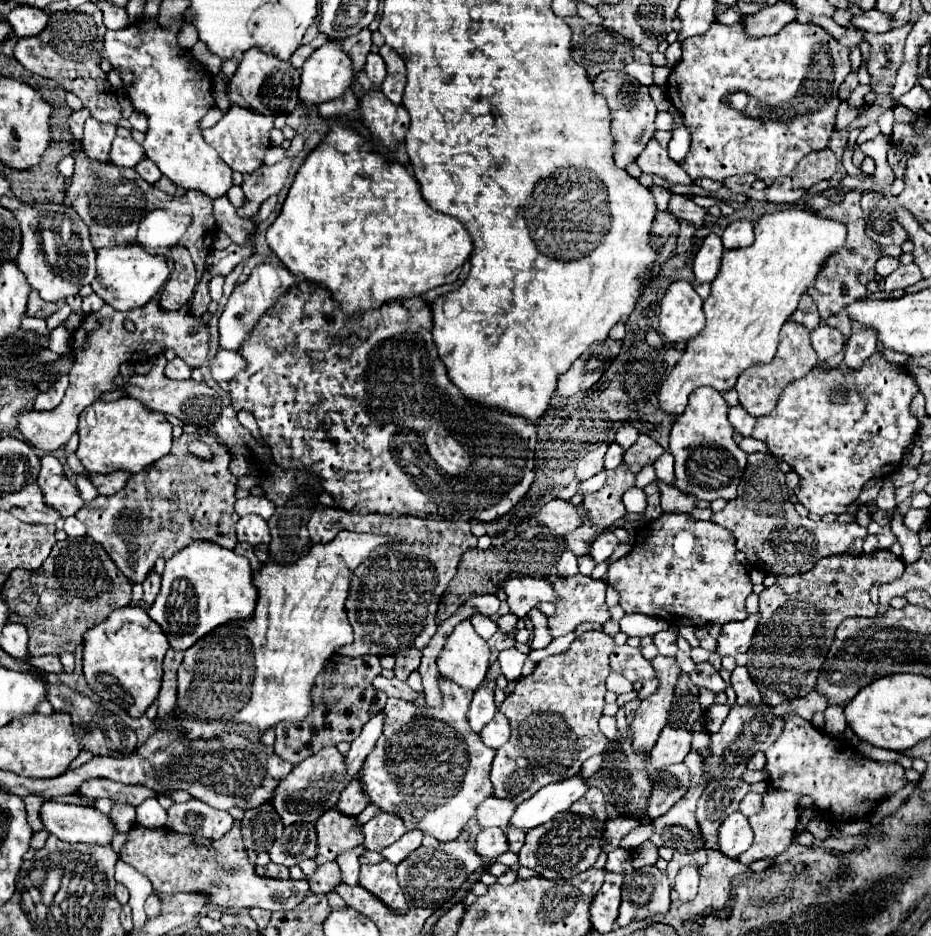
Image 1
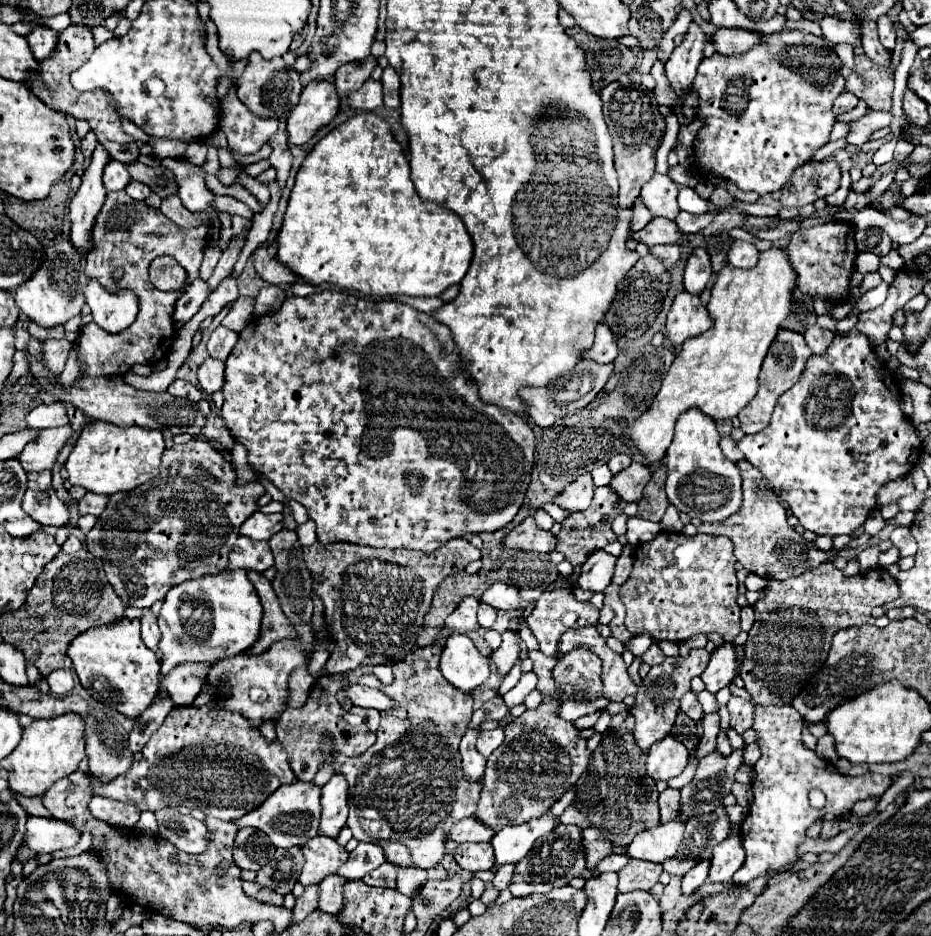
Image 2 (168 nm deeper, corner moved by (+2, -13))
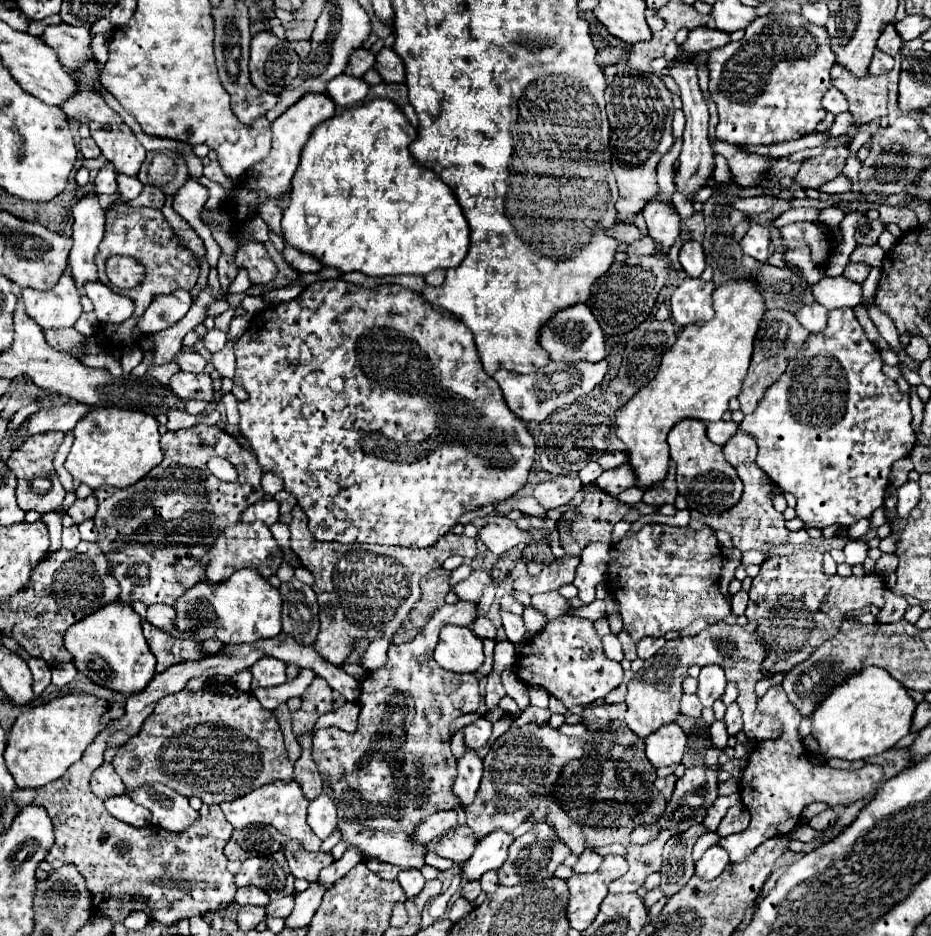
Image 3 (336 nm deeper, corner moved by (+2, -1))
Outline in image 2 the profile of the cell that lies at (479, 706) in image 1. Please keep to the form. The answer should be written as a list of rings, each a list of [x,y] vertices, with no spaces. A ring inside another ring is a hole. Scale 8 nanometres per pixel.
[[[468,729],[468,731],[462,735],[462,741],[460,741],[462,771],[464,771],[466,781],[472,781],[472,783],[482,781],[484,767],[486,767],[486,759],[484,759],[484,757],[476,751],[476,747],[474,747],[478,733],[480,733],[480,729]]]

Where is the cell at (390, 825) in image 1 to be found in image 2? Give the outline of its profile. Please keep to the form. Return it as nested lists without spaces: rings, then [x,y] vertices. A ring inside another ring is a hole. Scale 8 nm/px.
[[[358,843],[358,847],[350,853],[348,861],[336,871],[336,875],[340,875],[346,881],[358,881],[366,873],[370,873],[376,867],[380,867],[384,861],[386,861],[384,851],[378,845]]]

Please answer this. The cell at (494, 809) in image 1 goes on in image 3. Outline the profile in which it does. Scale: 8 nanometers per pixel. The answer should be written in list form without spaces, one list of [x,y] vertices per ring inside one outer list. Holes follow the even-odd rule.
[[[442,811],[442,813],[436,813],[436,815],[424,819],[420,823],[420,827],[416,829],[414,837],[420,843],[432,843],[434,839],[438,839],[440,835],[444,835],[446,831],[450,831],[454,827],[458,827],[458,813],[456,811]]]

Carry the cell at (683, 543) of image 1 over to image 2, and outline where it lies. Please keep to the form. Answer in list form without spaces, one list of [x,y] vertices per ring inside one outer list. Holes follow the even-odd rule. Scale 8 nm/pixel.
[[[660,532],[650,545],[652,549],[648,549],[648,543],[636,547],[634,569],[620,587],[620,597],[626,605],[626,629],[632,635],[650,635],[656,643],[686,641],[698,633],[718,633],[724,641],[734,641],[740,633],[740,607],[736,605],[738,579],[734,571],[736,557],[732,553],[732,541],[728,541],[728,537],[700,533],[686,537],[680,533]]]

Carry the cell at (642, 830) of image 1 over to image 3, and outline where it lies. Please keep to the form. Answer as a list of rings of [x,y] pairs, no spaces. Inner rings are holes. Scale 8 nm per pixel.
[[[586,849],[582,855],[580,855],[580,859],[578,859],[578,863],[572,867],[572,871],[574,873],[590,873],[590,871],[596,871],[600,865],[602,865],[602,855],[598,855],[596,851],[592,851],[592,849]]]

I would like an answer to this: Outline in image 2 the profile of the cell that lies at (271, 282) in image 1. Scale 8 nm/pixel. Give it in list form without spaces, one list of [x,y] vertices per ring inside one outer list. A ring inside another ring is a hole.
[[[216,327],[208,339],[208,353],[210,357],[214,359],[220,359],[220,361],[226,361],[226,357],[230,355],[232,347],[236,345],[238,341],[238,333],[226,329],[226,327]]]

